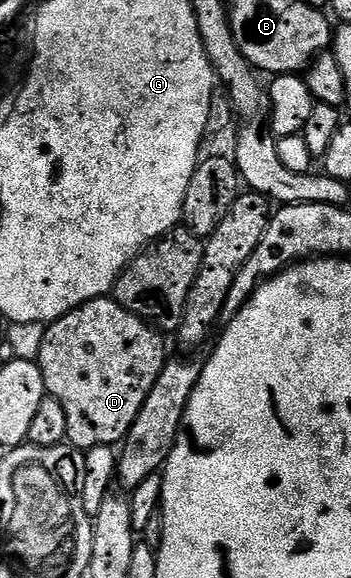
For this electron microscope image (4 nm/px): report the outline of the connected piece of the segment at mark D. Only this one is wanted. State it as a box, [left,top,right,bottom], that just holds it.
[38,296,169,451]

